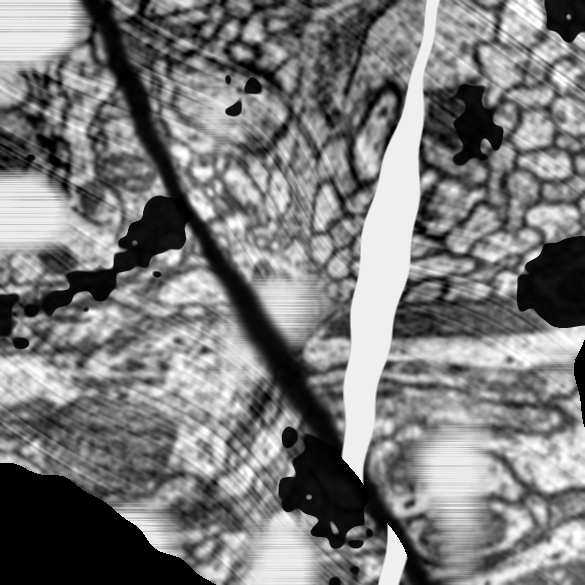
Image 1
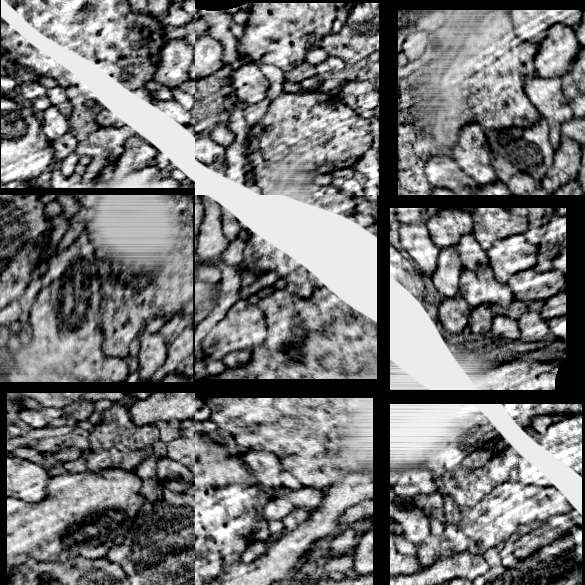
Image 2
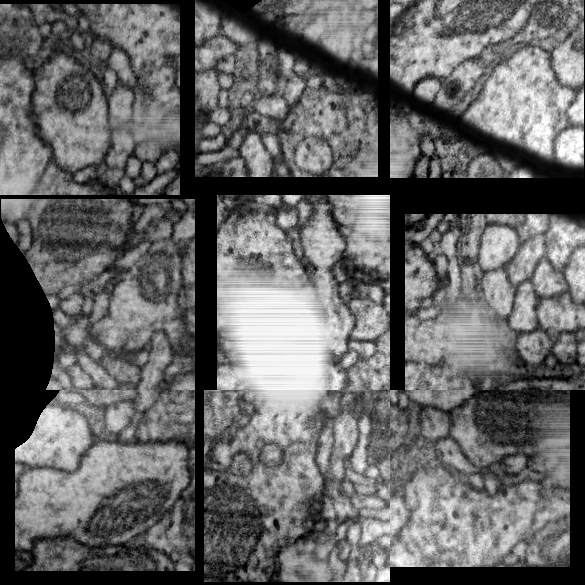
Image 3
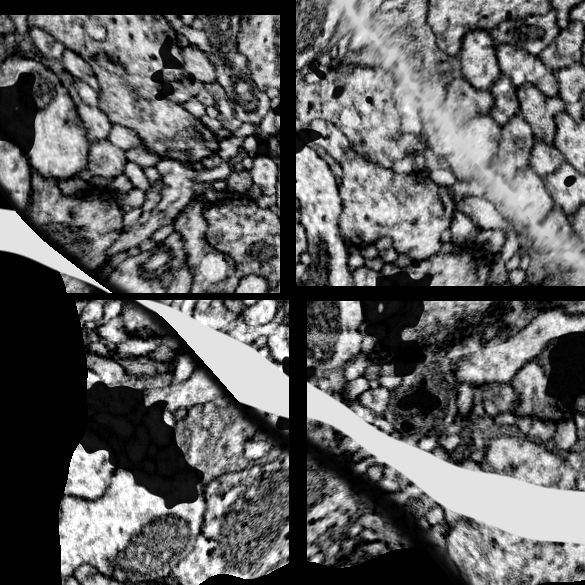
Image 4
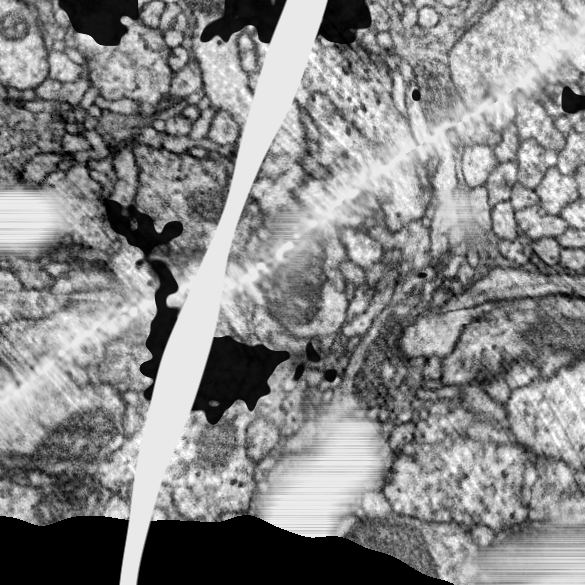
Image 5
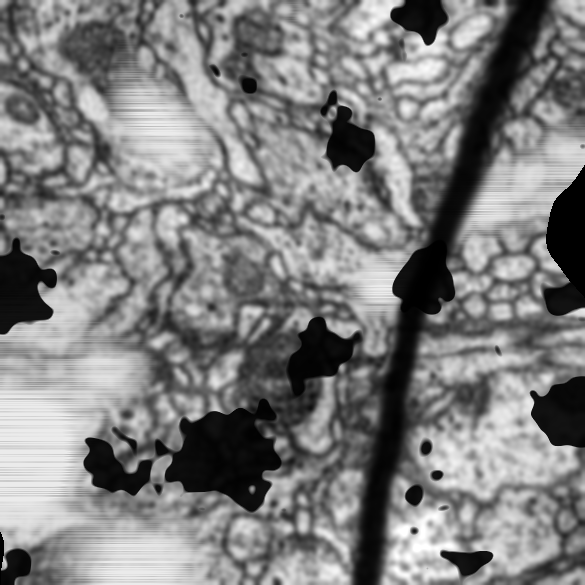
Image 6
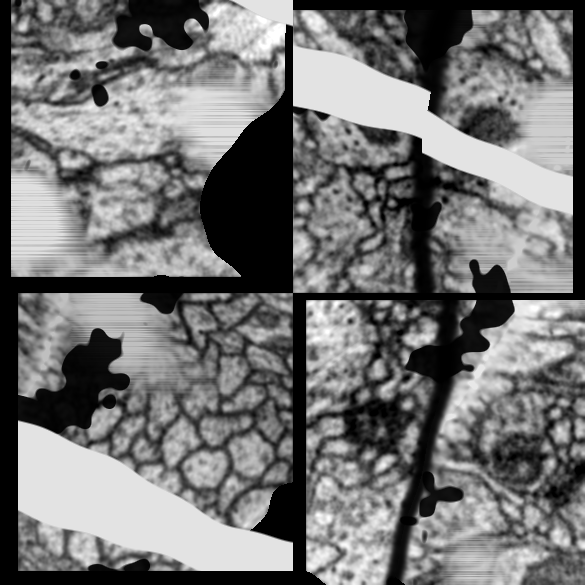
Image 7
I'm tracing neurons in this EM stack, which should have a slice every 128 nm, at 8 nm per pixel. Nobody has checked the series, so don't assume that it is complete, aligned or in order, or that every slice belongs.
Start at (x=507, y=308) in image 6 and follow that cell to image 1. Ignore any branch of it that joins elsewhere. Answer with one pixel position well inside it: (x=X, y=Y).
(x=461, y=293)

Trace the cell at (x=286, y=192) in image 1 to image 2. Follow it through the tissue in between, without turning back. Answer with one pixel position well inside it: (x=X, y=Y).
(x=351, y=186)

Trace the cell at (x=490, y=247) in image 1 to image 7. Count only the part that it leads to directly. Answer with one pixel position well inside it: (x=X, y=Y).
(x=205, y=469)

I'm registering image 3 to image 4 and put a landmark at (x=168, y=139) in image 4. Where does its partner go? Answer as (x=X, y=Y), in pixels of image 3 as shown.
(x=173, y=138)

